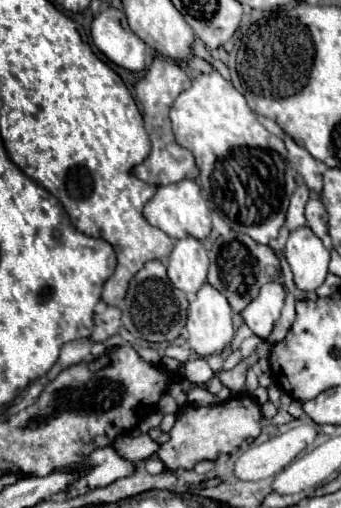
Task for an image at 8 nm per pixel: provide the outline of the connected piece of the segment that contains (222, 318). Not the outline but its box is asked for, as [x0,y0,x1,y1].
[187,283,233,357]

